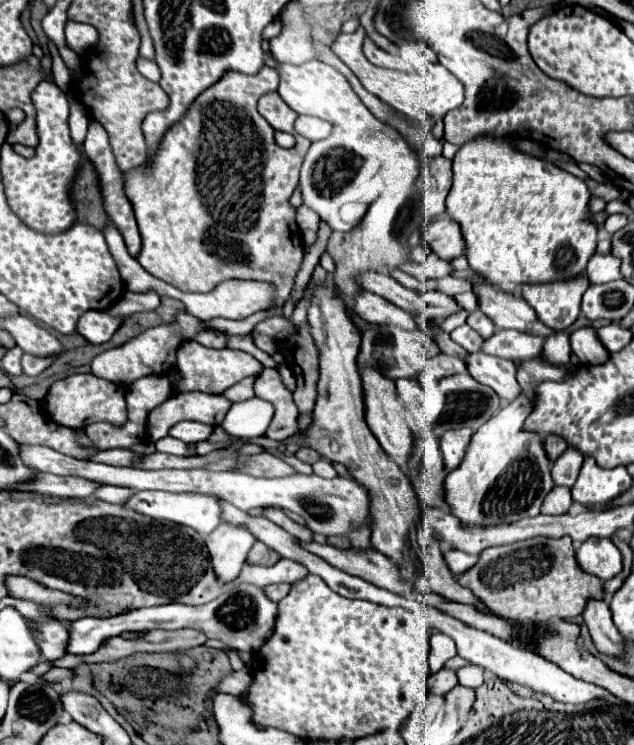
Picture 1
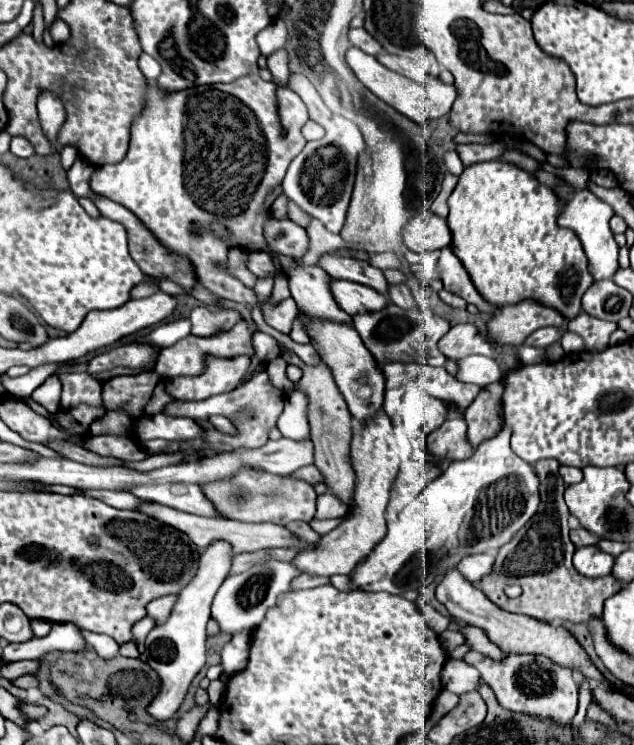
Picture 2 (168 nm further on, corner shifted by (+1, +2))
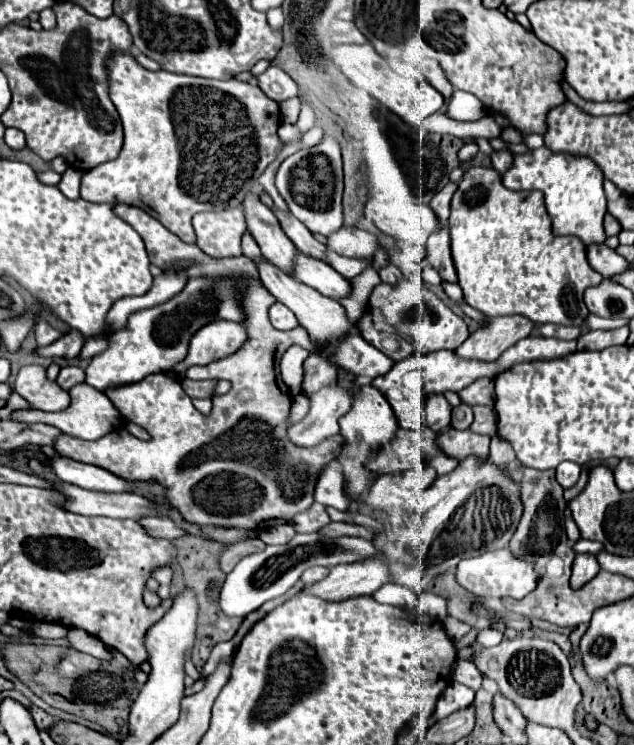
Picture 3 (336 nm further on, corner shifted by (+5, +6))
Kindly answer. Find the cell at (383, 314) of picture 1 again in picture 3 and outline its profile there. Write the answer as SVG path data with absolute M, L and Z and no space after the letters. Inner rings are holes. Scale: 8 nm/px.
M298 251L294 257L294 277L332 299L342 299L350 293L348 279L340 277L340 273L334 271L326 261L310 257L302 251Z

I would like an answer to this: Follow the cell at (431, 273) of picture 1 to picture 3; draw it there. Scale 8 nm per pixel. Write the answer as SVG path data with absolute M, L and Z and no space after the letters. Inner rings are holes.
M328 251L326 253L326 263L332 267L332 269L336 269L342 277L346 277L346 279L352 279L352 277L356 277L356 275L360 275L360 271L364 269L364 261L360 261L360 259L350 259L350 257L342 257L342 255L338 255L338 253L334 253L334 251Z

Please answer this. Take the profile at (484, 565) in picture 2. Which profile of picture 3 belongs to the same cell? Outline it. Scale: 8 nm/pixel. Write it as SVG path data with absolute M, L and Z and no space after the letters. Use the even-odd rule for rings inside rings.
M510 549L486 551L478 557L470 557L458 563L456 567L456 581L478 597L514 597L522 599L532 593L540 581L540 575L534 571L534 565L526 559L518 559L512 555Z

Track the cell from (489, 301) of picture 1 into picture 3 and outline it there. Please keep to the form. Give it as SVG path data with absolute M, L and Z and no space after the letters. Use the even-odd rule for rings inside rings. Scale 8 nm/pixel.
M440 229L440 233L430 235L428 239L428 263L434 265L440 273L442 279L456 283L456 269L452 263L452 253L450 253L450 233L448 229Z

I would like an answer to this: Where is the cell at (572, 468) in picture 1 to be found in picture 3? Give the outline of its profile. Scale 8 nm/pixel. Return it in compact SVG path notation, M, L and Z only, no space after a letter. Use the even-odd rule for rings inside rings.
M564 461L564 463L560 463L558 469L556 469L556 479L558 479L558 483L560 483L564 489L574 487L576 481L578 481L578 477L580 477L580 465L576 465L576 463L572 463L572 461Z

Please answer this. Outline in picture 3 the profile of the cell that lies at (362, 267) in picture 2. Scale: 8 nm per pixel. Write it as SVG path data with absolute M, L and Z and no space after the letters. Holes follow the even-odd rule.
M274 207L272 211L274 211L274 215L276 215L276 219L278 219L280 227L282 227L282 231L286 233L286 237L288 237L300 251L304 251L304 253L308 253L308 255L312 255L312 257L316 257L316 259L324 259L324 255L326 255L326 245L322 245L320 241L316 241L316 239L312 237L312 233L310 233L300 221L296 221L296 217L292 217L292 213L282 211L282 209L278 209L278 207Z

